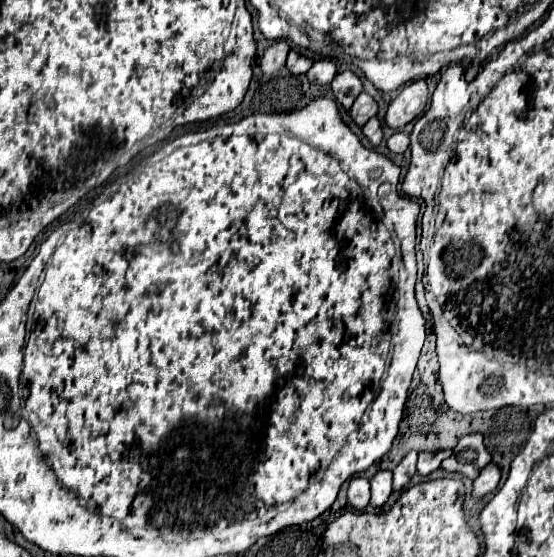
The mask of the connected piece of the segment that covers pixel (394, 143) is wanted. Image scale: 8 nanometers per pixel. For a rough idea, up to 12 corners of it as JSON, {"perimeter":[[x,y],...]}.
{"perimeter":[[398,131],[386,145],[392,153],[404,153],[410,135]]}

